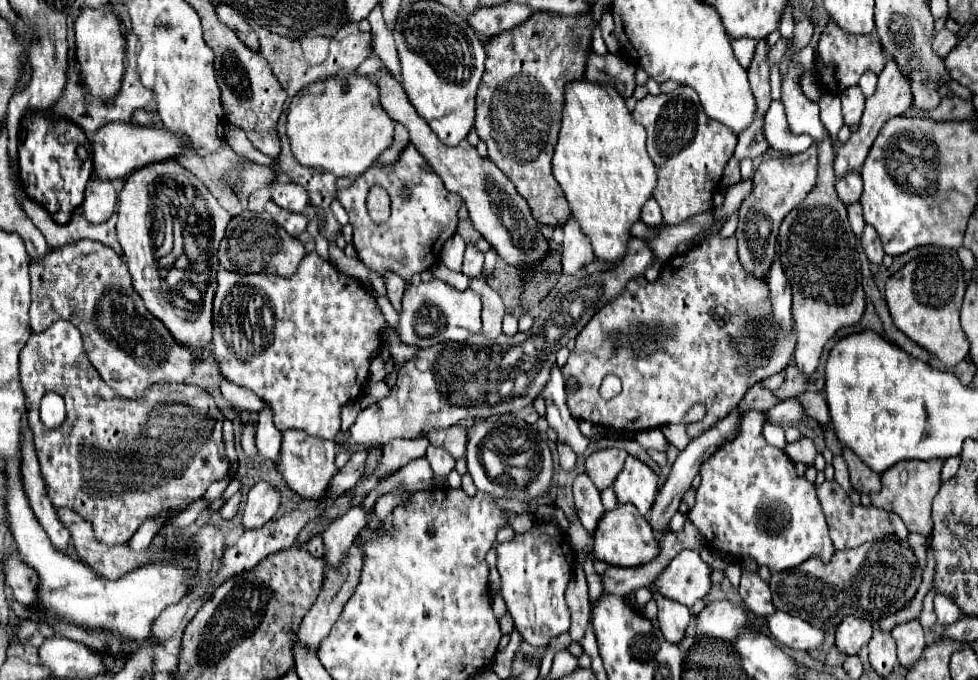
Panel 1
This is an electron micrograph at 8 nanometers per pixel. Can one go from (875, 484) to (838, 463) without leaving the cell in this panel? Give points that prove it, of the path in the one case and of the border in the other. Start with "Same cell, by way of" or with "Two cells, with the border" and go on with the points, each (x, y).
Two cells, with the border (842, 455), (843, 459), (847, 462), (848, 465), (851, 483), (854, 485), (854, 488), (856, 488), (856, 490)

